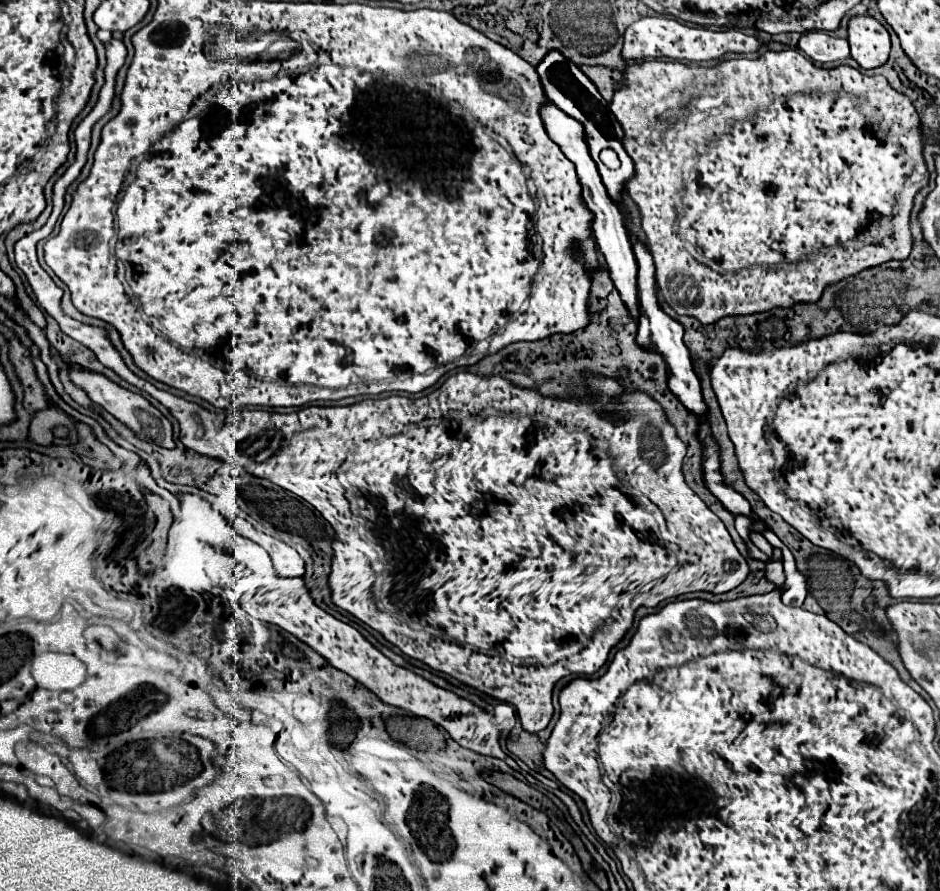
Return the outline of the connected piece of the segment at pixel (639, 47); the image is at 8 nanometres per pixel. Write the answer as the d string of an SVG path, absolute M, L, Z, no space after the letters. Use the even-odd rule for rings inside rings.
M641 17L625 31L623 61L651 61L651 59L677 59L677 61L693 61L693 63L705 63L705 61L719 61L729 53L757 53L763 47L763 43L757 37L745 35L737 29L729 31L711 31L701 27L687 27L683 23L677 23L667 17Z

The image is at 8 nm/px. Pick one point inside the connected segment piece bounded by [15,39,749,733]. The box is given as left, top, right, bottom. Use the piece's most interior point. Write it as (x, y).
(463, 499)

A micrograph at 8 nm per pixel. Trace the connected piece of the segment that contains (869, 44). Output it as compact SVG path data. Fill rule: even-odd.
M859 15L849 21L849 45L851 57L863 69L877 69L889 59L889 33L887 29L869 15Z

